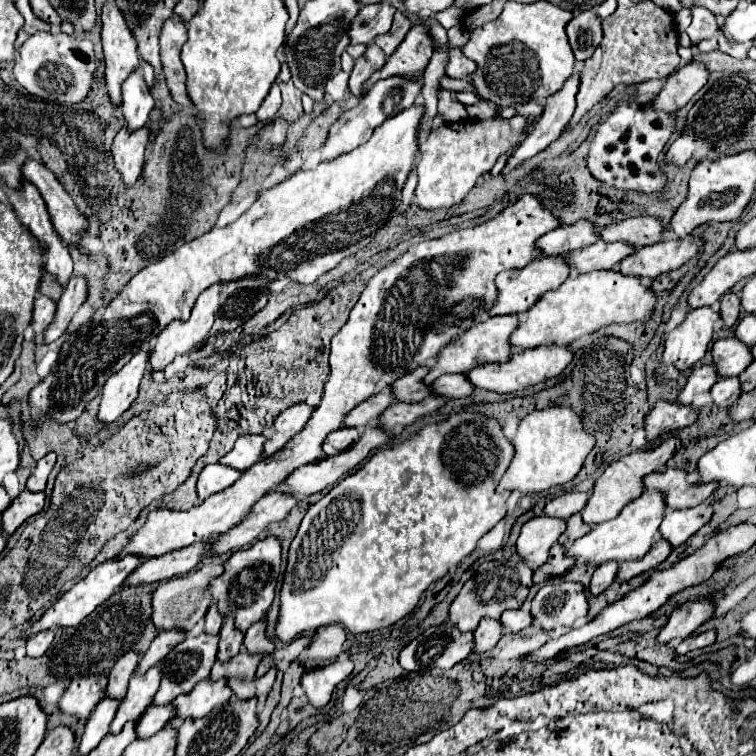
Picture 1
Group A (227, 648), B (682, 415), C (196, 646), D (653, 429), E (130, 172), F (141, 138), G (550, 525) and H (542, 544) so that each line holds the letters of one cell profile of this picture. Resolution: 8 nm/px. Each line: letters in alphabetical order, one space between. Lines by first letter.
A
B D
C
E F
G H

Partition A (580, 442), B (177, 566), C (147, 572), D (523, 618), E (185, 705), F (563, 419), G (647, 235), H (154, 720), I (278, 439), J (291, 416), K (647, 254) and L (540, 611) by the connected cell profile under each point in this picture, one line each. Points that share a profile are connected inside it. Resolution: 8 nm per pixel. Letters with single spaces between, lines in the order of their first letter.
A F
B C
D
E
G
H
I J
K
L

